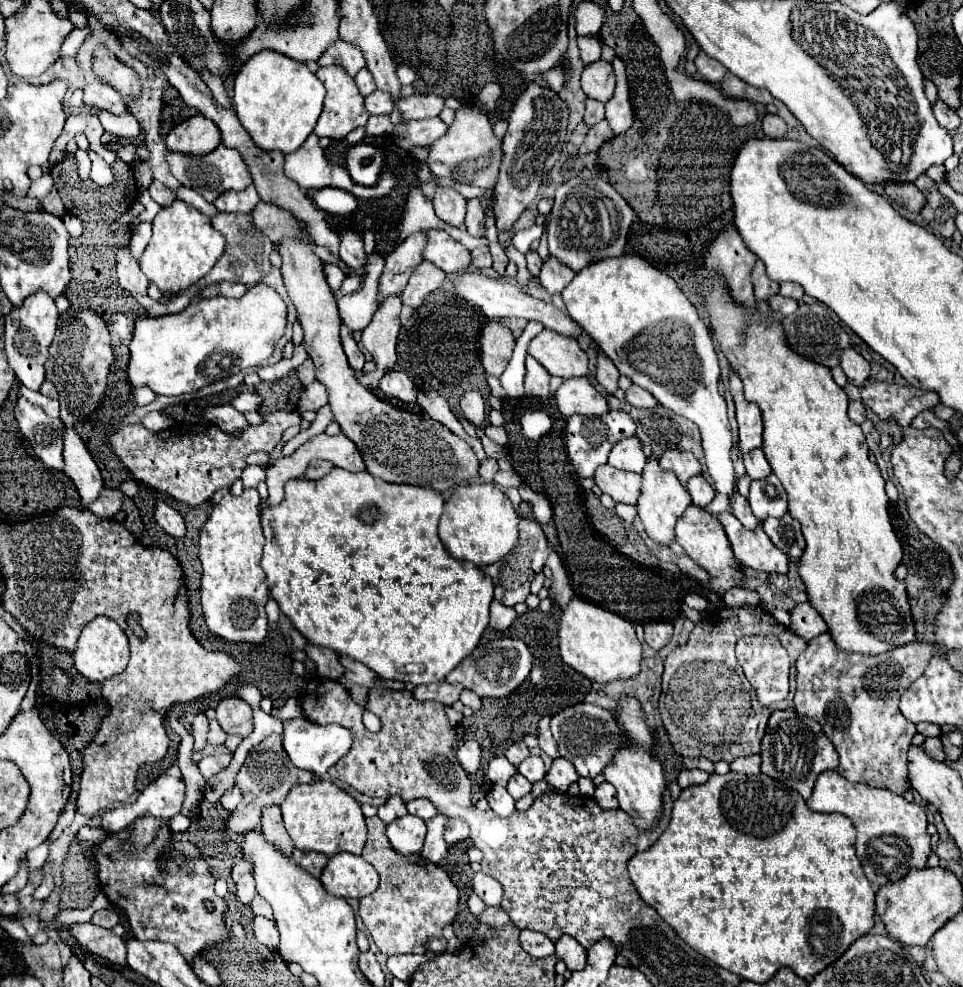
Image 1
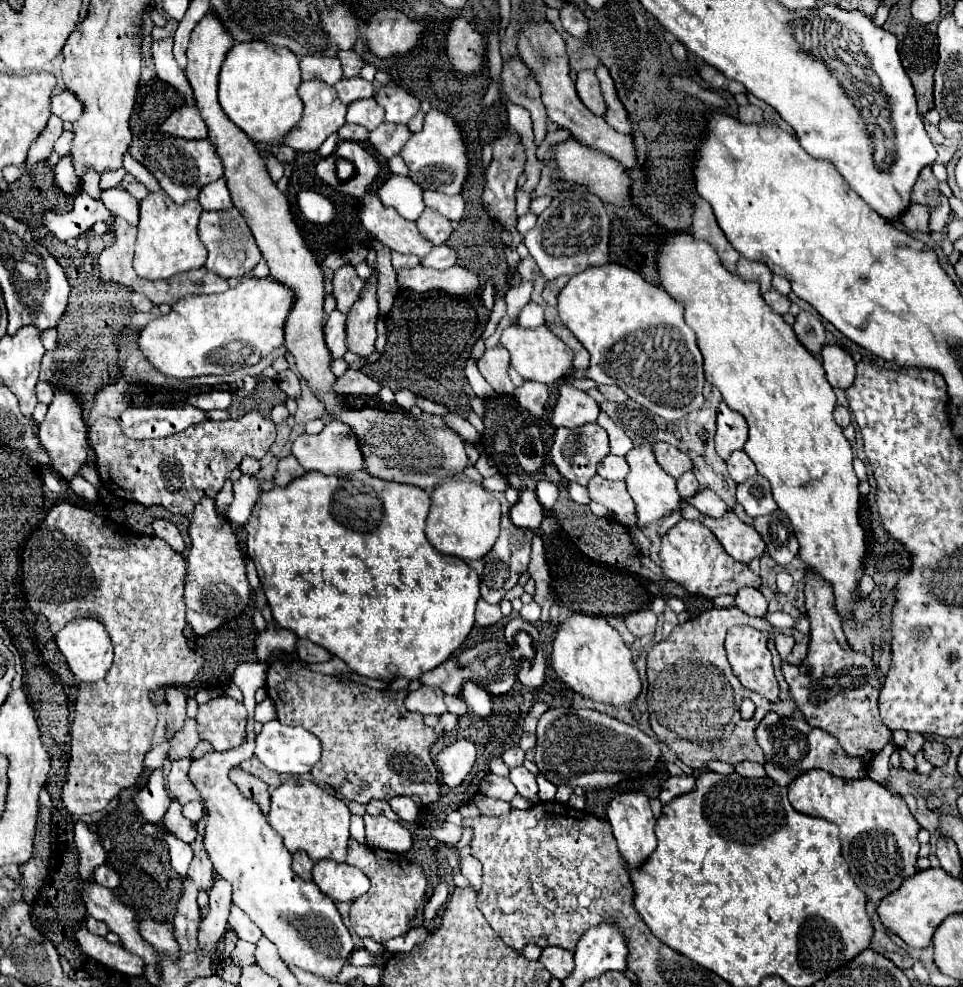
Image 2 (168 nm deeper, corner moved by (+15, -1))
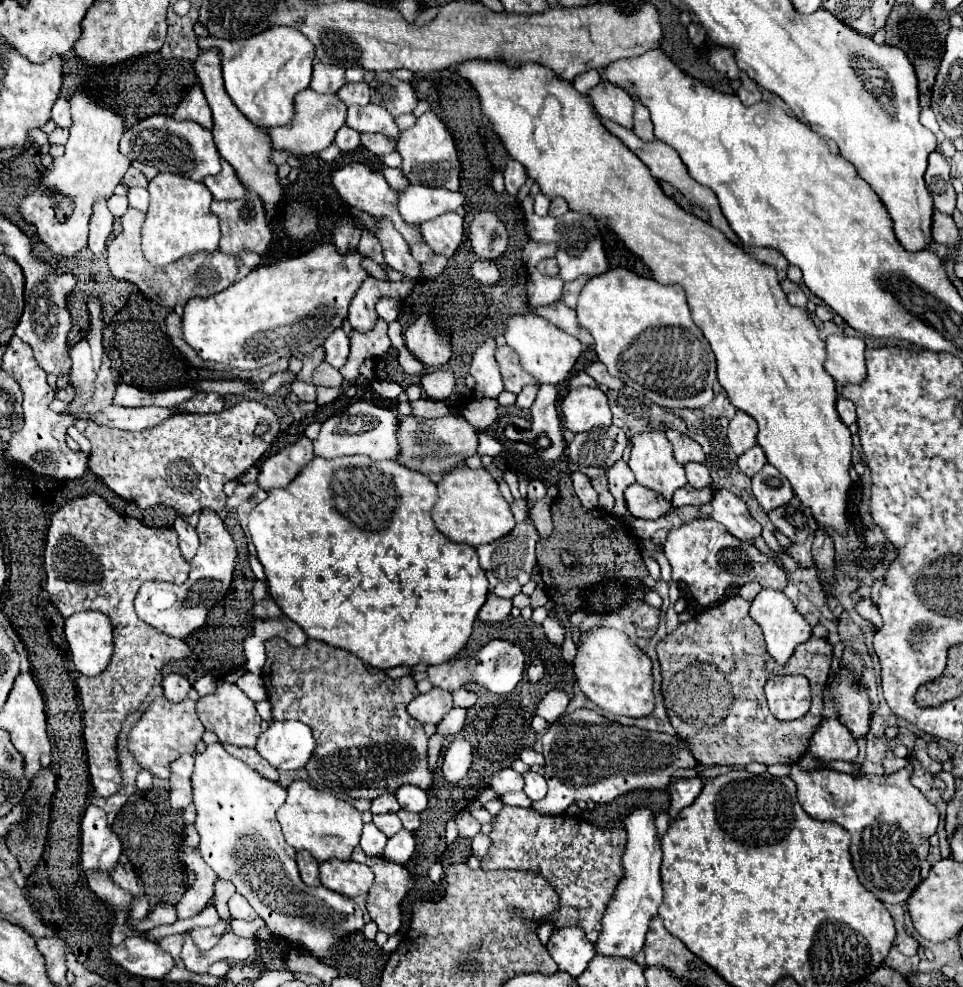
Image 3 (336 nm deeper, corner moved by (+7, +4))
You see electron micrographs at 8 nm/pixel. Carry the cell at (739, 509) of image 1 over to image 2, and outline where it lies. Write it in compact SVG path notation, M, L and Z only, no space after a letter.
M698 491L694 497L690 499L682 499L688 505L692 503L692 507L696 507L700 513L708 515L708 517L722 517L728 509L724 505L724 501L720 497L716 497L716 493L712 491Z

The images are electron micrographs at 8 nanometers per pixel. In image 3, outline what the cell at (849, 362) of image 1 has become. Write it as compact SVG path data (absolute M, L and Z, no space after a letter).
M828 336L826 338L826 364L824 368L838 384L862 382L866 378L864 340L856 336Z

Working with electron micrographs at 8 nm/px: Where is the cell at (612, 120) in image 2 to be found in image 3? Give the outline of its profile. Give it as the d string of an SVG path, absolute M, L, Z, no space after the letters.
M634 100L634 128L632 130L642 140L654 138L654 126L652 126L652 120L650 120L650 112L640 100Z

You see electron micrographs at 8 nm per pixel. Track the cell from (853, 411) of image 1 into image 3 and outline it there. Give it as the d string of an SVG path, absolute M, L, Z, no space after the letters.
M839 397L836 402L836 410L838 410L838 416L842 418L842 422L846 426L850 426L850 424L856 422L856 408L854 408L854 404L850 400Z

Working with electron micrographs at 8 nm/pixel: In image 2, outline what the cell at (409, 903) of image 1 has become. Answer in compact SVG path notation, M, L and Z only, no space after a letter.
M354 839L348 843L346 863L358 867L370 879L370 889L362 897L352 903L350 921L354 931L360 937L372 937L374 941L388 941L404 935L410 929L410 921L416 915L416 909L424 905L426 893L426 877L418 865L406 861L398 853L388 853L382 849L372 849L368 845L360 845Z

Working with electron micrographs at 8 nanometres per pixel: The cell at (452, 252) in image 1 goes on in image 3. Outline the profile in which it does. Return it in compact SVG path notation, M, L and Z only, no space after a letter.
M352 162L352 164L346 164L342 168L338 168L334 174L332 174L332 184L334 188L338 190L338 194L342 196L344 202L348 202L350 206L362 210L362 212L368 212L370 216L374 216L376 220L388 220L392 222L392 226L404 236L404 240L408 244L414 244L414 242L422 242L422 234L420 234L420 226L418 224L408 224L400 212L398 212L398 202L396 202L396 192L390 190L388 182L384 180L384 176L376 170L372 170L370 166L362 164L362 162Z

